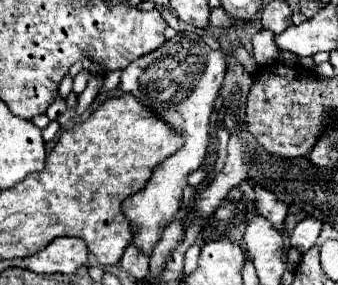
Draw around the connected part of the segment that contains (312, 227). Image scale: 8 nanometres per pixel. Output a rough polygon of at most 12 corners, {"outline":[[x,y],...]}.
{"outline":[[306,217],[290,241],[300,253],[316,243],[322,223]]}

